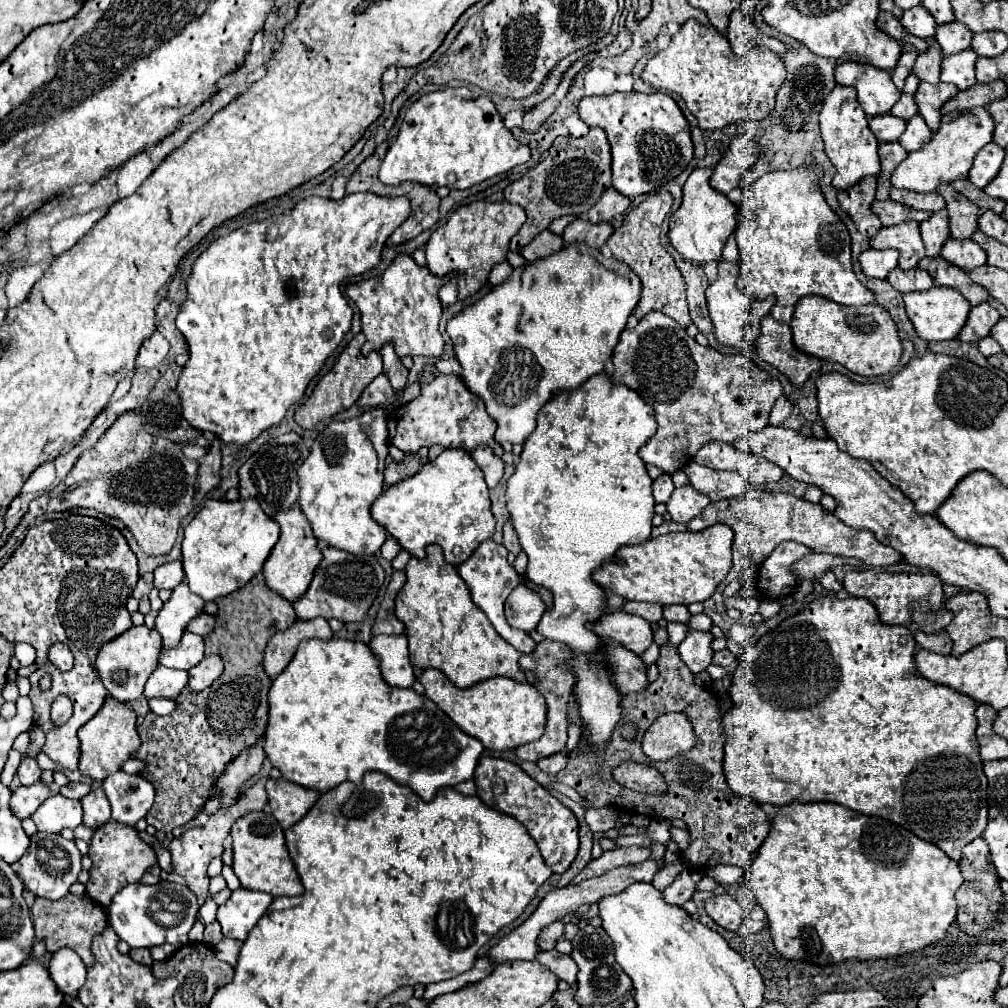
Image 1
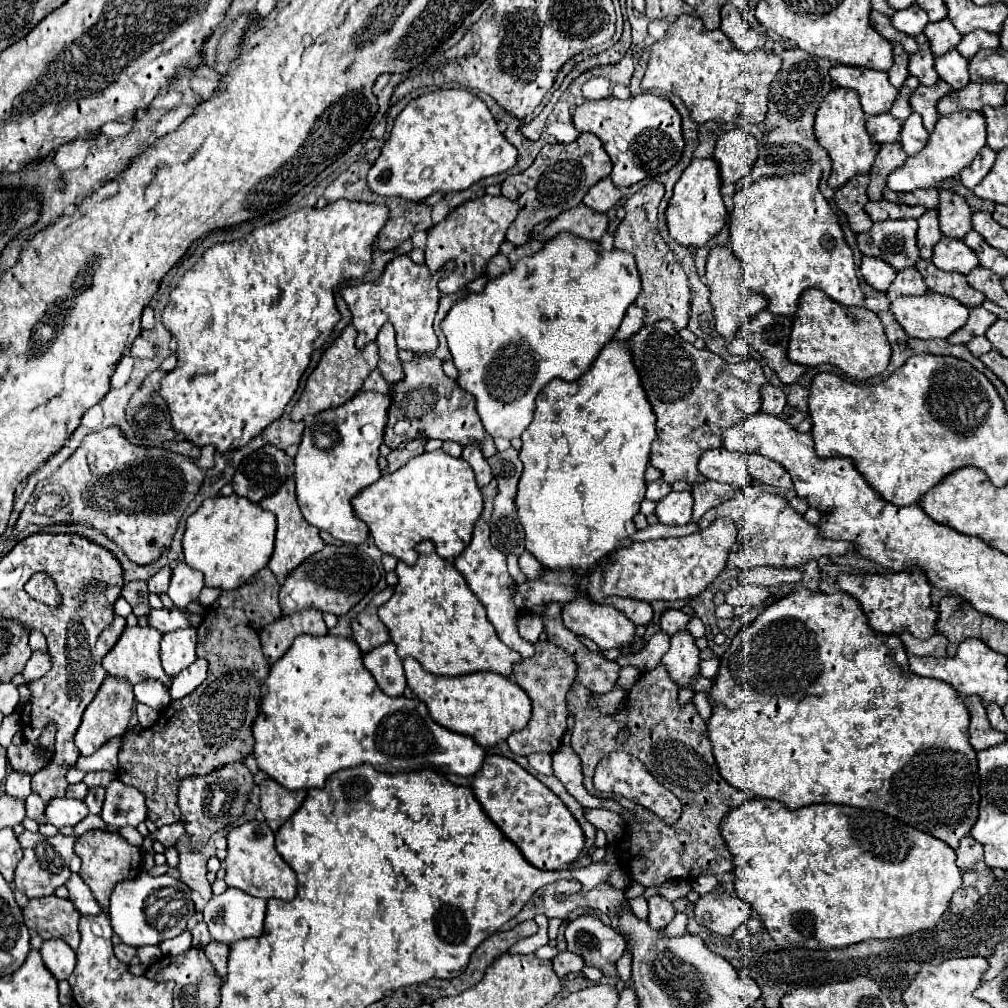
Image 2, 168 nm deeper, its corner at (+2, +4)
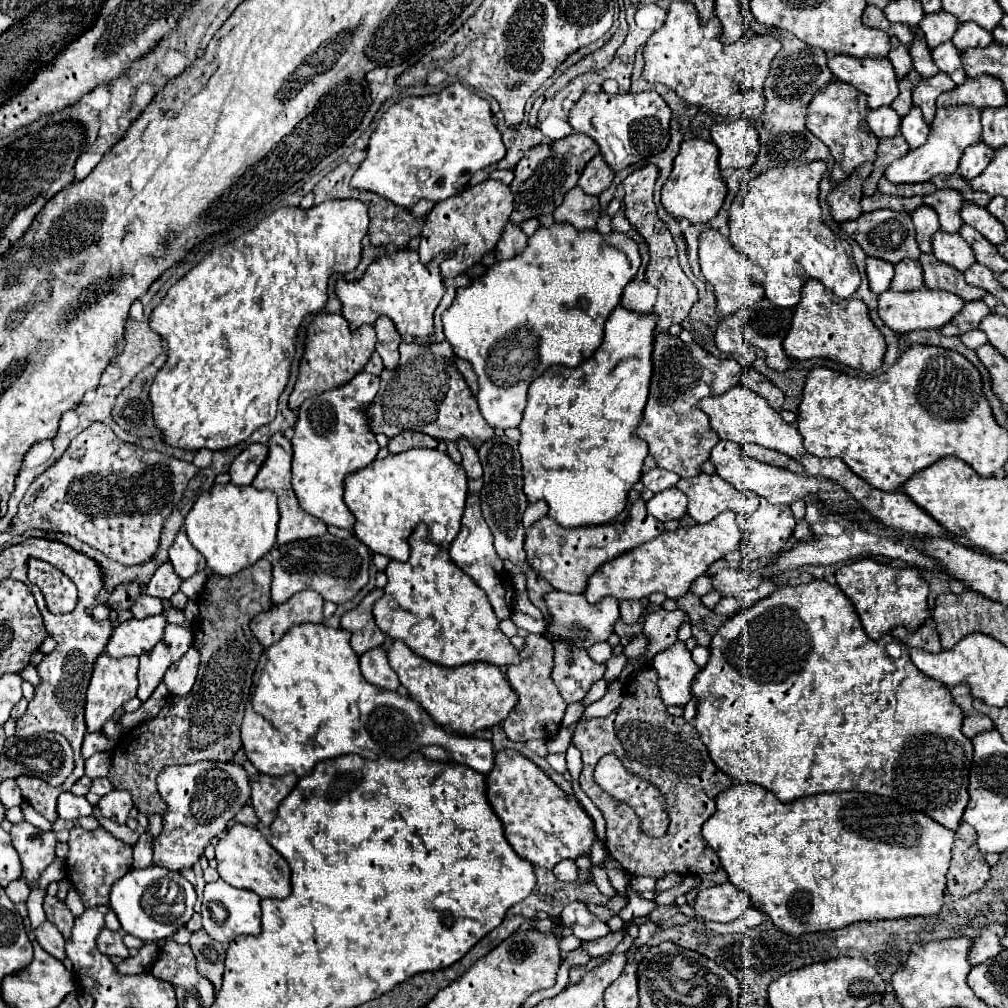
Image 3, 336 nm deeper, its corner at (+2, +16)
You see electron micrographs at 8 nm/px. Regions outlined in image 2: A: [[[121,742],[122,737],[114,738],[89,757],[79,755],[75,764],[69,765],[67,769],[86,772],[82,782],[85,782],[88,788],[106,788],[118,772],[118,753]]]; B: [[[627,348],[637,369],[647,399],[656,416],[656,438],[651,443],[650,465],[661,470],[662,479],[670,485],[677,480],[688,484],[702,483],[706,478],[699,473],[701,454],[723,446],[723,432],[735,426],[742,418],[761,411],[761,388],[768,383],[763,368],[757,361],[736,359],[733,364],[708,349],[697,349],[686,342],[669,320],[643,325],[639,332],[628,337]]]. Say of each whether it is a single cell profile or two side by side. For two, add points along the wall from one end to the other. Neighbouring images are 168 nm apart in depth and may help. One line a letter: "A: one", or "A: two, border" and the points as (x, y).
A: two, border (86, 773), (104, 770), (109, 771), (114, 776)
B: one

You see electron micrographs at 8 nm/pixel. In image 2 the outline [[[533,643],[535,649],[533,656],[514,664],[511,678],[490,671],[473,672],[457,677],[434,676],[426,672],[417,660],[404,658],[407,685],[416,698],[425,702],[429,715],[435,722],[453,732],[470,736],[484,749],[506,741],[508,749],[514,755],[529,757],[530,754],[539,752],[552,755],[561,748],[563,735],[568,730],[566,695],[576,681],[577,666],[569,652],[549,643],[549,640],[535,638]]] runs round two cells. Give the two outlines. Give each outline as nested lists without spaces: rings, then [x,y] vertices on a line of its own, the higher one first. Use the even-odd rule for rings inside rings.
[[[549,640],[533,641],[535,652],[529,659],[521,659],[512,667],[511,679],[525,690],[532,703],[532,715],[526,727],[513,732],[506,739],[508,749],[514,755],[527,756],[533,753],[553,754],[562,746],[562,738],[567,731],[566,695],[576,681],[577,666],[569,652]]]
[[[404,658],[403,667],[409,689],[425,702],[431,718],[453,732],[470,736],[484,749],[506,741],[513,732],[519,732],[529,723],[531,700],[510,677],[490,671],[457,677],[434,676],[413,658]]]

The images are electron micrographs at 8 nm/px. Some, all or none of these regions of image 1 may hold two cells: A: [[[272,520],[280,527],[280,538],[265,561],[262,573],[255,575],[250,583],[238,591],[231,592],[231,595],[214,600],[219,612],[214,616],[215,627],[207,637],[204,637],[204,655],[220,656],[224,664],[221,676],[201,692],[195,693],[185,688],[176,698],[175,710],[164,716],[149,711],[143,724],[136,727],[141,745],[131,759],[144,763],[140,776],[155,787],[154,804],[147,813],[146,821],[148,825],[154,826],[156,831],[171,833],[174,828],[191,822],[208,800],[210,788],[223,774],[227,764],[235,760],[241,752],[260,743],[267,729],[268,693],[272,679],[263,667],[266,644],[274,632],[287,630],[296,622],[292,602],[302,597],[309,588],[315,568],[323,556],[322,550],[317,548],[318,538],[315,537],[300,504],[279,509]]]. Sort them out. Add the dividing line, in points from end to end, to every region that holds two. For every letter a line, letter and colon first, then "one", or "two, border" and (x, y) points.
A: two, border (262, 573), (265, 583), (291, 602)

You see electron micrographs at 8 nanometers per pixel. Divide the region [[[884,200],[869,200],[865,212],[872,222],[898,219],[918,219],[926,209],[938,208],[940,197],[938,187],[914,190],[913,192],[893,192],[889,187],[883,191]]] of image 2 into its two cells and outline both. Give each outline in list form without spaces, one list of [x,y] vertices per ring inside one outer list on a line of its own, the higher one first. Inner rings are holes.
[[[885,187],[883,197],[885,200],[896,204],[921,205],[932,210],[938,208],[940,201],[938,187],[918,189],[913,192],[893,192],[889,187]]]
[[[888,200],[872,201],[865,204],[865,212],[871,217],[872,222],[898,219],[918,219],[925,214],[926,208],[921,205],[908,206],[896,204]]]

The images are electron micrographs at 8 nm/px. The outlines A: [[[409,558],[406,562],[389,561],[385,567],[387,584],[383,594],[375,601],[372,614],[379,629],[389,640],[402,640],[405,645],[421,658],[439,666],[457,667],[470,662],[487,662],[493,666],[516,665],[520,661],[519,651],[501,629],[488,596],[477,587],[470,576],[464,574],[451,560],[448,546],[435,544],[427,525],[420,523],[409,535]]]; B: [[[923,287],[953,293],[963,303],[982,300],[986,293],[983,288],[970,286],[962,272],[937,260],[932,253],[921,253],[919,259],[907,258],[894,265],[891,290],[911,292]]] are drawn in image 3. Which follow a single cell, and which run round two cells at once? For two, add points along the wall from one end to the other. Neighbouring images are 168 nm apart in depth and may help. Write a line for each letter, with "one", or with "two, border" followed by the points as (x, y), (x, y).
A: one
B: two, border (919, 259), (923, 273), (924, 286)

